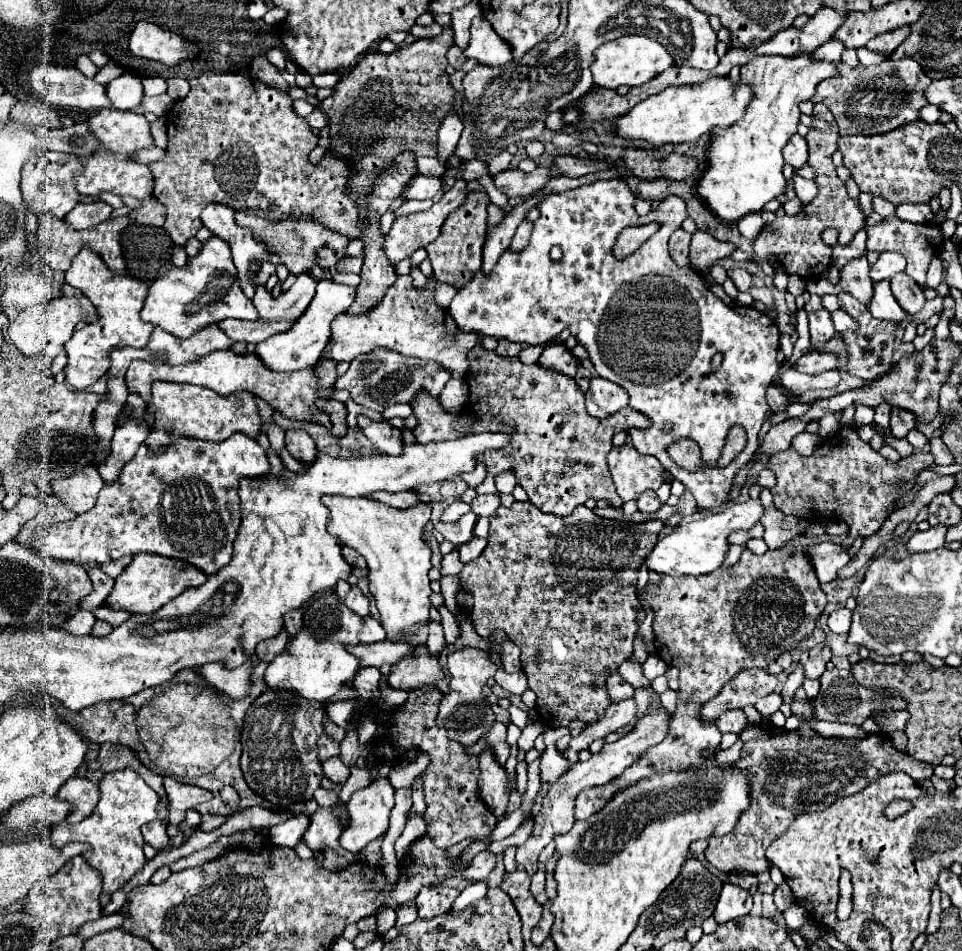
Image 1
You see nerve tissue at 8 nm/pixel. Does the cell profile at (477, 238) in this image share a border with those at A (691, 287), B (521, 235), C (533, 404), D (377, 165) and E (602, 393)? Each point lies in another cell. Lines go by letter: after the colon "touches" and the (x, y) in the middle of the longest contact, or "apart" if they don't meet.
A: touches (468, 281)
B: apart
C: apart
D: apart
E: apart

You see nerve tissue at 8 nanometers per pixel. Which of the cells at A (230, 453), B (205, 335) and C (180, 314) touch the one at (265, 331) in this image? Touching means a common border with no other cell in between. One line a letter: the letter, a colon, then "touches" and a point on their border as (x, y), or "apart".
A: apart
B: touches (224, 333)
C: touches (238, 318)

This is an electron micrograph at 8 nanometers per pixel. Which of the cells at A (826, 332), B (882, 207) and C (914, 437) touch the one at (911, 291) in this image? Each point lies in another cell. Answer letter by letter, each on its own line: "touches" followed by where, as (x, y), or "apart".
A: apart
B: apart
C: apart

